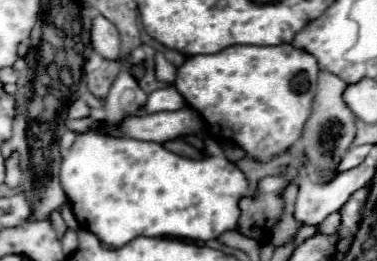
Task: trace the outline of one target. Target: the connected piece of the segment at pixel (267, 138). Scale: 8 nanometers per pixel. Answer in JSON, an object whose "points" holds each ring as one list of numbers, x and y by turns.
{"points":[[293,44,279,46,229,46,223,54,195,56,177,70,175,86,187,100,187,104,197,110,215,138,233,140,241,146,251,158,267,162,273,156,279,156,289,150,289,146,299,140,303,132,303,122,311,112,311,98,317,86,317,60]]}

